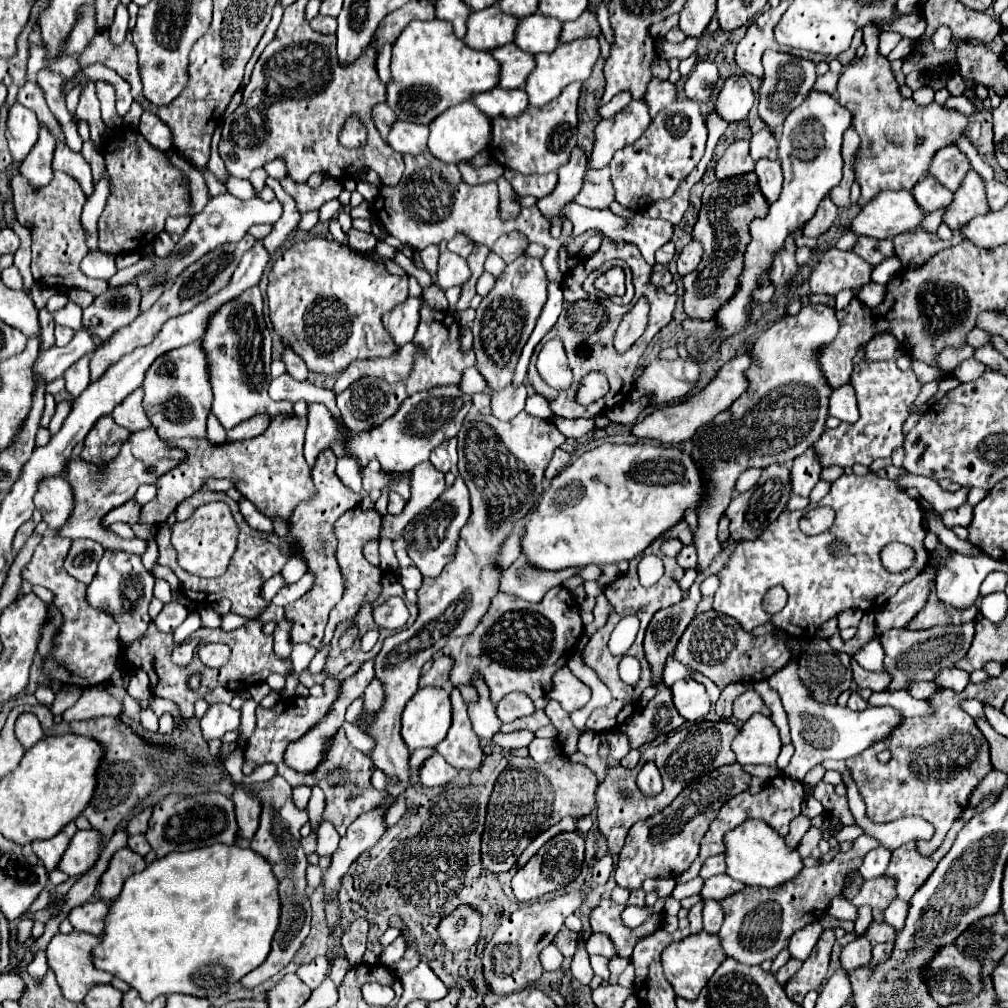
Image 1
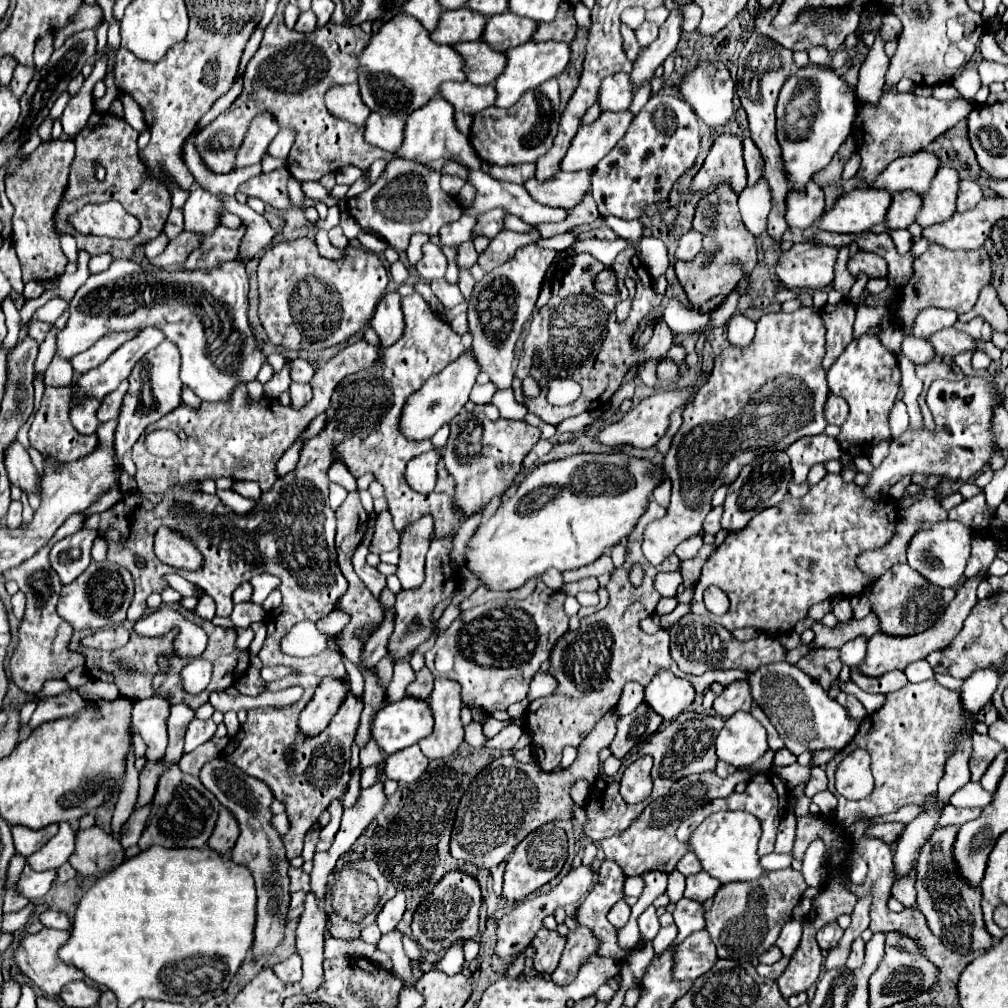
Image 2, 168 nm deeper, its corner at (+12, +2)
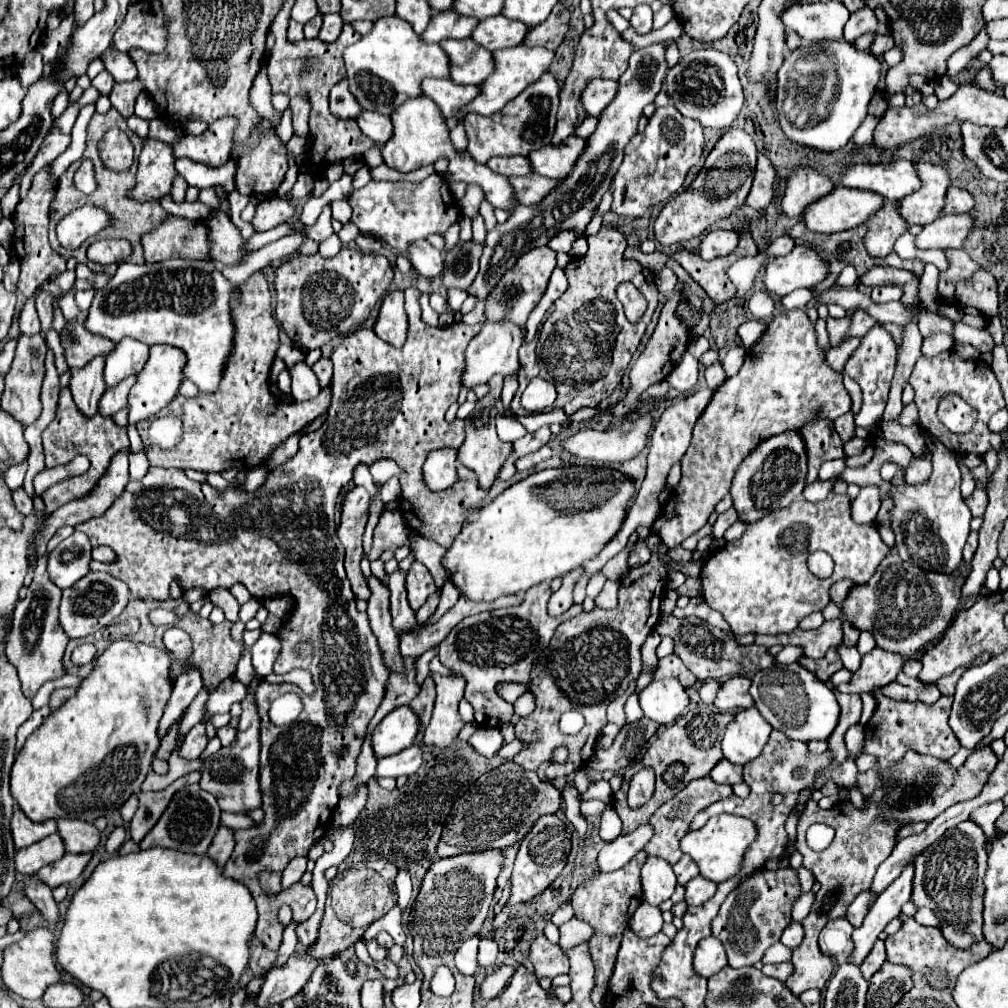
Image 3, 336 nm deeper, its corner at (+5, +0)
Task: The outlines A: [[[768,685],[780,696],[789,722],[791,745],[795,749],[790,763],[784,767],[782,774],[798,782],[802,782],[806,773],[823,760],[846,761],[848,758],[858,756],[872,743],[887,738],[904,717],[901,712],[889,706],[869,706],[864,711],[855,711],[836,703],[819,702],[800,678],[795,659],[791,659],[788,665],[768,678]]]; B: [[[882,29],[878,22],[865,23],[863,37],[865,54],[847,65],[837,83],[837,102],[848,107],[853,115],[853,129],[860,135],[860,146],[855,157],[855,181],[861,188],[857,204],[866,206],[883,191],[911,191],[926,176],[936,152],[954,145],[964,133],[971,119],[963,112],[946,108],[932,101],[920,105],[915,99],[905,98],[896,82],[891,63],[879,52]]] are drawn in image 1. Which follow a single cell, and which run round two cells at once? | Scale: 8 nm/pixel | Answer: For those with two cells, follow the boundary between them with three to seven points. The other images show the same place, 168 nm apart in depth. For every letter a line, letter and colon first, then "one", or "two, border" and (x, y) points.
A: one
B: one

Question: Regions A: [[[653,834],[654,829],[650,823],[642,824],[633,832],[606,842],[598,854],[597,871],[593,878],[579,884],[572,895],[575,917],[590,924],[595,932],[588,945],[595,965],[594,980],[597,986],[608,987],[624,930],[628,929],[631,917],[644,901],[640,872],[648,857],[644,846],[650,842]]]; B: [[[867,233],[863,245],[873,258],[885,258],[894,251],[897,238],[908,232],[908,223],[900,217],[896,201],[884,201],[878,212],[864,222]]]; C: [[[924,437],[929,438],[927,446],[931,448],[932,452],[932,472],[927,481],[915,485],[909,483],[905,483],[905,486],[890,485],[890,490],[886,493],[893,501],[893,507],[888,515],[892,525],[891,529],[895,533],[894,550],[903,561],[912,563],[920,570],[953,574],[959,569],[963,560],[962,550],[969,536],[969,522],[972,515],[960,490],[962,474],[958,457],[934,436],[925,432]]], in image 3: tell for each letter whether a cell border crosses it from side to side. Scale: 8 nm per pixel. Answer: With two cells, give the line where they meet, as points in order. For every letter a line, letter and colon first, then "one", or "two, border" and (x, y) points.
A: two, border (644, 849), (638, 851), (618, 869), (613, 871), (597, 871)
B: one
C: one

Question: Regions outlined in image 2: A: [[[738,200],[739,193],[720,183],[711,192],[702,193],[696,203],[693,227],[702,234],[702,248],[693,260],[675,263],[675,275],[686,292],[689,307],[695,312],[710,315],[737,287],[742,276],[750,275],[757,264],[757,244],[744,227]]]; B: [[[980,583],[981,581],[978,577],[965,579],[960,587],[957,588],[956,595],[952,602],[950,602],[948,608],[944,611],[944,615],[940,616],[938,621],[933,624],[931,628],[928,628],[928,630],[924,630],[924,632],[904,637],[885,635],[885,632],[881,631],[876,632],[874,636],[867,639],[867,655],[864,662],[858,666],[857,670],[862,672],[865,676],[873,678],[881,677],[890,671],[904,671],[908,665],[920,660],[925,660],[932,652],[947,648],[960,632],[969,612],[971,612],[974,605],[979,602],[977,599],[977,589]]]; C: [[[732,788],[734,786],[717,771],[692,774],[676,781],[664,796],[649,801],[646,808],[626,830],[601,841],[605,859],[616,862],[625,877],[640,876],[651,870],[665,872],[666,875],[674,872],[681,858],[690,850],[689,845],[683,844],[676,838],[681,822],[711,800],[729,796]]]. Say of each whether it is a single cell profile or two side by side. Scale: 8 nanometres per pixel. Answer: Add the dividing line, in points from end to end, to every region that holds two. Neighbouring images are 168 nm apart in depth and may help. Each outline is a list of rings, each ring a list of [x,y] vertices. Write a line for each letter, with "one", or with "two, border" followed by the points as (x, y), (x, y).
A: one
B: one
C: one

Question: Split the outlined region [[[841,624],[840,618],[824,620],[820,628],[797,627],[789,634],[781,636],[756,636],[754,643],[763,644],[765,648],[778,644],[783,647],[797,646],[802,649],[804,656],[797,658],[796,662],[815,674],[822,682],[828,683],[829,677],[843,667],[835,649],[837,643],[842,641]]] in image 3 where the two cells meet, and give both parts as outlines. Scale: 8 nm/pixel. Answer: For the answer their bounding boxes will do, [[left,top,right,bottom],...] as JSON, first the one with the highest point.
[[754,618,842,659],[796,648,843,683]]

